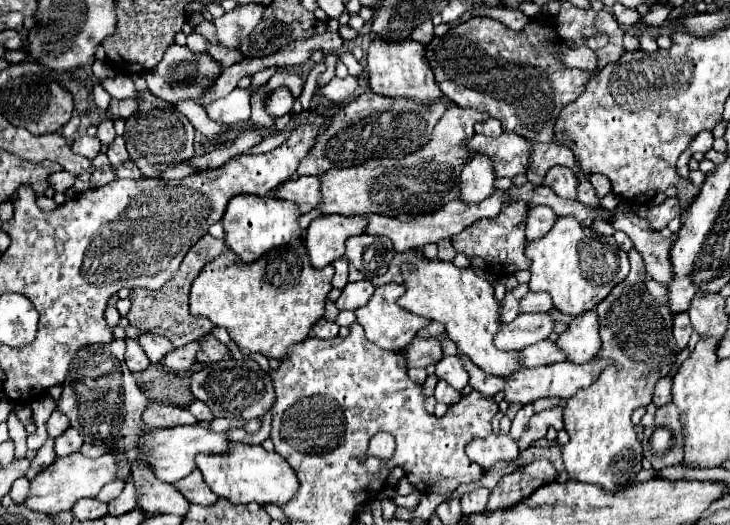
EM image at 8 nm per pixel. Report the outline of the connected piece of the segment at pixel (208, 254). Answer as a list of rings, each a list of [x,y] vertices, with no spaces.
[[[210,234],[202,236],[184,256],[178,272],[156,292],[146,290],[146,288],[132,288],[130,290],[130,300],[132,300],[132,308],[128,312],[128,322],[130,326],[142,330],[142,332],[152,332],[158,336],[168,338],[174,346],[184,346],[188,342],[196,342],[202,336],[210,334],[210,330],[214,328],[214,324],[206,318],[200,316],[192,316],[188,310],[188,292],[190,292],[190,284],[194,282],[194,278],[200,274],[200,270],[212,260],[216,258],[220,252],[224,252],[226,242],[212,238]]]

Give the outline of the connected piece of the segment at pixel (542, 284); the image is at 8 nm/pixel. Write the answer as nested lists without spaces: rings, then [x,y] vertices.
[[[572,216],[558,218],[556,226],[544,238],[530,242],[526,256],[532,260],[530,290],[548,292],[554,308],[568,316],[580,316],[592,310],[630,272],[628,254],[620,252],[612,236],[600,236],[592,228],[582,228]]]

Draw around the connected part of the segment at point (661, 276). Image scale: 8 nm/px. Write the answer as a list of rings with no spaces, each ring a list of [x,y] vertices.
[[[604,210],[604,218],[612,218],[614,230],[622,230],[634,242],[634,248],[642,254],[646,272],[652,280],[660,284],[672,282],[672,262],[670,262],[670,248],[672,240],[662,238],[658,230],[652,230],[644,218],[638,218],[632,210]]]

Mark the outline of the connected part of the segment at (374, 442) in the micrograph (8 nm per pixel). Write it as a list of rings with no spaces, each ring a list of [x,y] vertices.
[[[378,432],[370,440],[367,454],[382,460],[389,460],[395,452],[394,437],[387,432]]]

